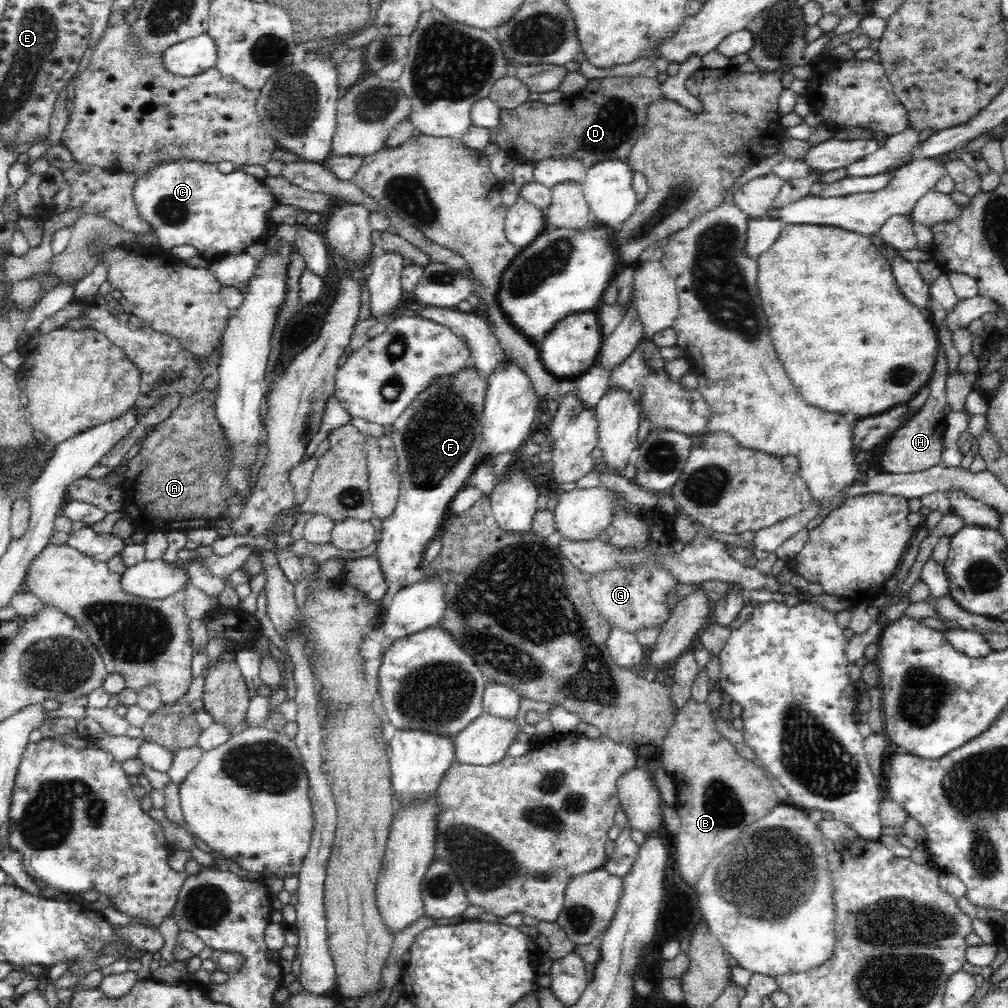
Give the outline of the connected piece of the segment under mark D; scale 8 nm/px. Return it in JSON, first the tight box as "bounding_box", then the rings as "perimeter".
{"bounding_box":[489,78,663,169],"perimeter":[[[594,78],[588,80],[584,91],[572,98],[568,112],[564,116],[564,104],[546,105],[540,101],[523,102],[515,109],[501,109],[501,119],[496,128],[489,129],[489,142],[505,150],[517,162],[527,160],[536,163],[554,156],[573,156],[579,158],[586,169],[590,169],[596,162],[607,161],[610,158],[624,161],[636,138],[646,124],[647,106],[663,97],[661,84],[657,78]]]}

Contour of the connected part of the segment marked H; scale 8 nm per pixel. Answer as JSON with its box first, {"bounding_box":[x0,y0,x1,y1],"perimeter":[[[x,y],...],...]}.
{"bounding_box":[882,348,948,474],"perimeter":[[[939,348],[934,372],[927,384],[929,395],[923,406],[915,411],[906,423],[898,428],[892,436],[884,442],[882,470],[890,474],[909,474],[941,465],[942,438],[946,427],[947,392],[946,383],[948,376],[947,358],[944,350]]]}

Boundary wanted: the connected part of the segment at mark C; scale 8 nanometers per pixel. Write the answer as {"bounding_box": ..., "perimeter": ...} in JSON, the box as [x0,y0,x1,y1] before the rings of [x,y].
{"bounding_box":[133,160,280,262],"perimeter":[[[180,160],[177,163],[166,163],[150,169],[136,179],[133,197],[141,219],[158,238],[158,247],[169,250],[174,246],[190,244],[196,248],[200,257],[209,262],[220,260],[226,255],[246,253],[248,246],[265,243],[268,229],[277,229],[279,226],[272,222],[270,213],[280,204],[267,184],[238,168],[230,173],[222,173],[217,165],[207,162]]]}

